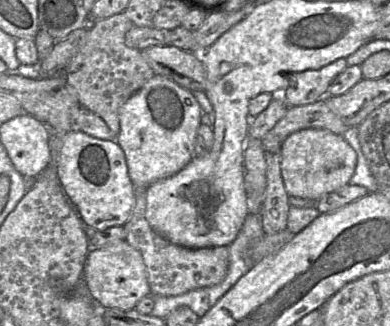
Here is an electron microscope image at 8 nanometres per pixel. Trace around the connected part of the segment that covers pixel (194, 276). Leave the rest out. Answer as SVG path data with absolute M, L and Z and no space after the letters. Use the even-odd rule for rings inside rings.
M135 189L135 205L124 225L125 241L142 255L153 296L177 296L188 291L217 285L225 278L229 265L228 247L190 249L175 245L149 225L146 216L146 189Z

